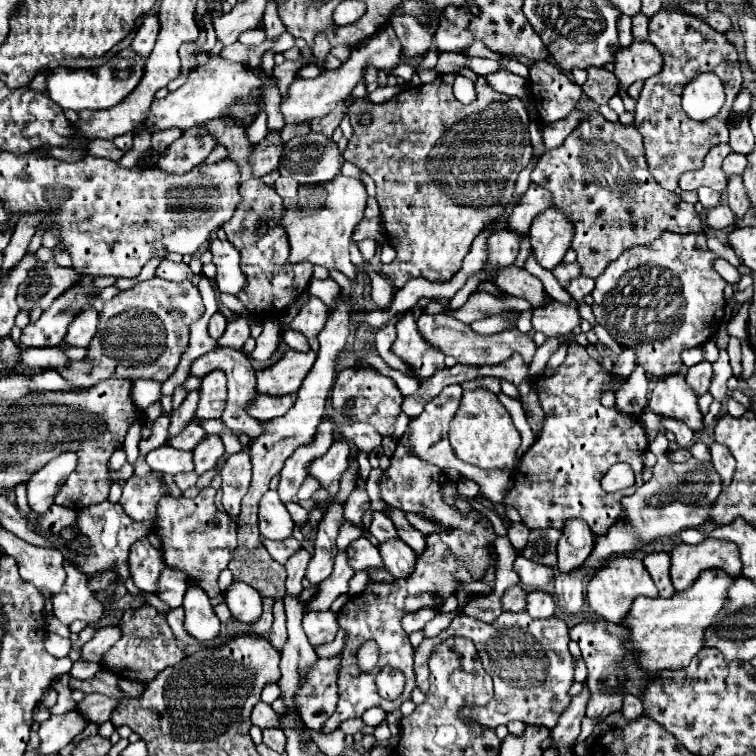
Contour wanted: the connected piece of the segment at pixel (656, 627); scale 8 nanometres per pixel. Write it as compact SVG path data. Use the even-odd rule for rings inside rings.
M704 570L688 590L674 592L670 598L640 596L632 604L624 626L632 628L632 646L638 650L638 662L646 670L680 670L706 646L706 630L712 626L720 610L730 602L728 588L736 582L724 570Z

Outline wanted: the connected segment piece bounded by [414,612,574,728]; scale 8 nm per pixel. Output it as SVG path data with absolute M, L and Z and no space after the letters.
M504 612L494 624L484 624L470 616L456 616L450 626L440 632L436 638L426 638L414 652L414 672L416 684L422 692L428 688L428 660L434 646L442 644L448 638L468 638L474 642L482 664L492 674L494 680L494 700L480 710L460 710L464 718L480 722L482 726L500 726L512 720L524 724L556 726L560 714L570 706L570 686L574 684L574 660L568 650L568 624L562 618L532 618L528 612Z

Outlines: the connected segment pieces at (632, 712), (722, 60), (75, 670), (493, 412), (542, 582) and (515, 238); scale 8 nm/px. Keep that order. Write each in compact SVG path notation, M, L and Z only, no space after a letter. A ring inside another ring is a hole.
M628 694L628 698L624 698L622 712L624 712L624 716L626 716L628 720L636 720L636 718L646 716L644 706L642 706L642 700L640 700L640 698L636 698L636 696L630 696L630 694Z
M660 10L650 20L650 42L662 54L662 70L644 82L642 94L636 104L636 128L644 138L646 162L652 176L666 190L678 188L678 178L686 170L696 170L702 166L702 158L710 146L728 142L728 128L724 124L732 110L734 96L742 86L740 62L736 48L726 40L724 34L716 32L712 26L692 14L682 14L678 10ZM700 72L714 72L722 78L726 88L726 112L718 112L714 118L698 122L688 118L680 106L680 94L686 82L690 82Z
M76 662L70 670L72 678L78 678L78 680L88 680L88 678L94 678L98 672L102 670L100 664L86 664L86 662Z
M486 388L466 390L462 394L458 412L450 422L450 444L456 456L468 464L480 468L514 468L516 466L516 450L520 446L520 432L516 430L510 412Z
M518 556L514 560L514 570L518 572L520 584L526 590L536 590L536 588L546 586L552 580L552 574L554 574L554 570L550 566L528 562L528 558L524 558L524 556Z
M510 228L492 234L488 238L488 262L492 262L492 266L510 266L518 258L520 242L522 236Z

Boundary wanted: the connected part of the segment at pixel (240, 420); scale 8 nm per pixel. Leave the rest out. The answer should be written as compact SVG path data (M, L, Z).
M218 346L218 348L214 348L214 350L206 352L204 356L196 358L196 360L192 362L192 366L190 366L188 376L194 376L194 378L200 380L200 378L202 378L204 374L208 374L212 368L214 368L214 370L216 370L216 368L224 370L227 377L227 401L226 410L224 410L224 414L222 414L222 422L224 422L226 426L230 426L232 430L238 430L238 432L242 432L242 434L246 434L246 436L250 436L250 438L256 438L256 434L262 434L260 422L254 420L254 418L250 418L250 416L246 414L246 406L248 406L248 402L250 402L248 398L254 398L254 396L256 396L256 390L254 390L254 386L256 386L256 376L254 376L252 358L250 358L248 354L244 354L242 350L238 350L238 348L222 348L222 346Z

